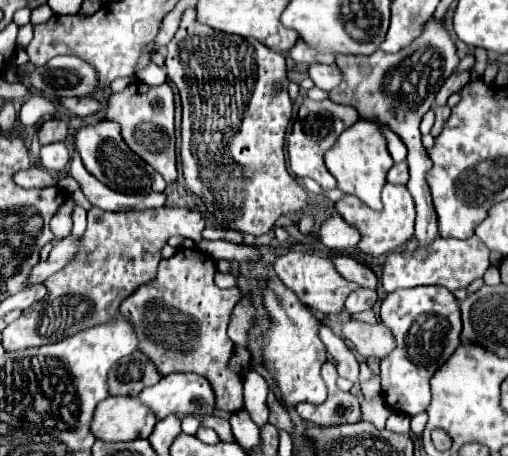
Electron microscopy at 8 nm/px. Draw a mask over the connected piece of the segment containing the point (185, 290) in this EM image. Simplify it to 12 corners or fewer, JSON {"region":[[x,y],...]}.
{"region":[[198,248],[160,260],[122,302],[138,350],[170,372],[208,378],[218,410],[244,408],[228,366],[230,312]]}

